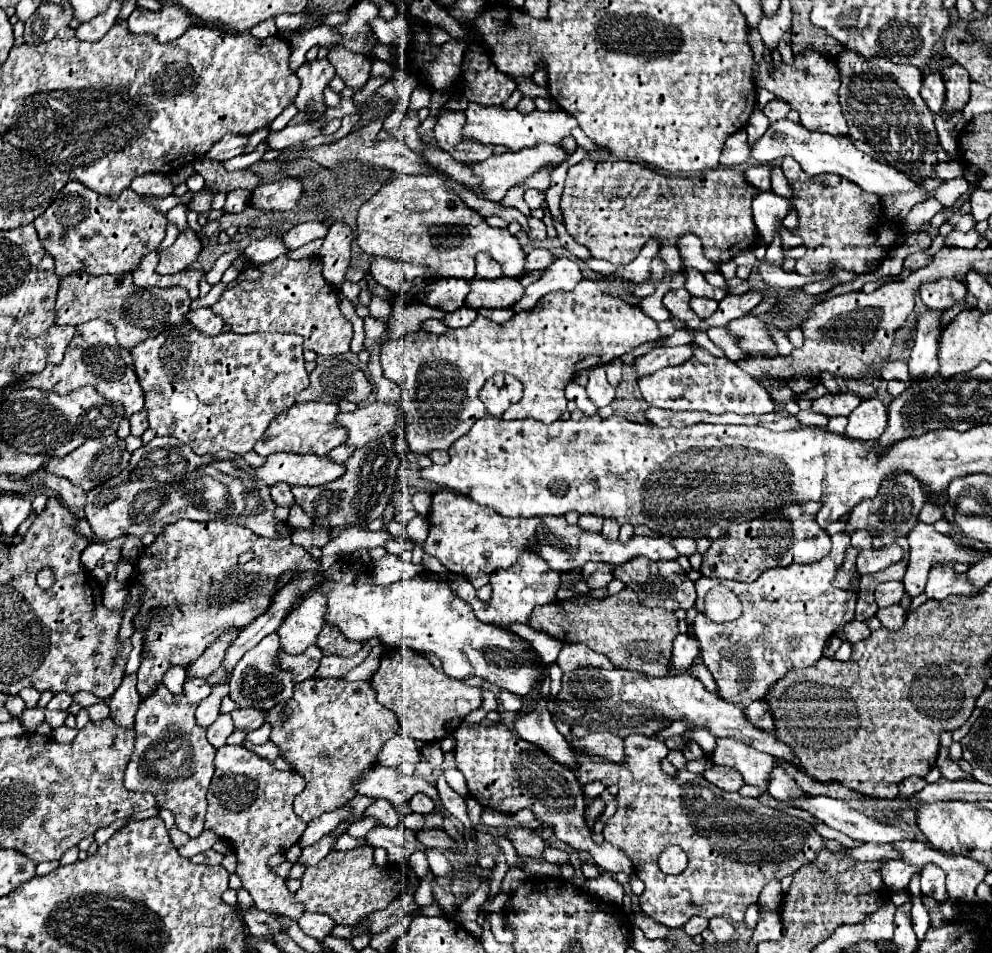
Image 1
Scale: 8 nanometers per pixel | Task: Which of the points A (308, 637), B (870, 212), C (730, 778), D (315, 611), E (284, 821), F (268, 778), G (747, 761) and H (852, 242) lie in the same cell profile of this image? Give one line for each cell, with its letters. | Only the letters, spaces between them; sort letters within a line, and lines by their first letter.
A D
B H
C
E F
G

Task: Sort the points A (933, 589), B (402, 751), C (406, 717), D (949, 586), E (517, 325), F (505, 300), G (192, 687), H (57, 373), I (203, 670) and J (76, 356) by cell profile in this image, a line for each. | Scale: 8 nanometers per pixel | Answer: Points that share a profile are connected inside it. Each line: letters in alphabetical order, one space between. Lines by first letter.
A D
B
C
E
F
G
H J
I

